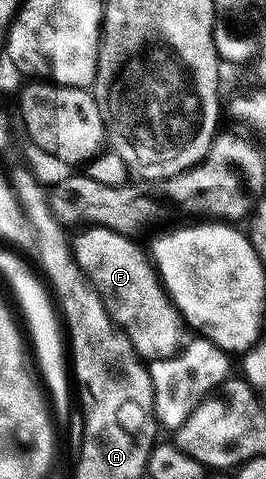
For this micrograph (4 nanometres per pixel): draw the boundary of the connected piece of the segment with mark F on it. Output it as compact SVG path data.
M88 225L73 234L72 248L76 263L101 295L110 318L118 324L139 357L147 362L172 357L187 340L187 326L167 295L147 254L133 236L117 233L103 225Z

